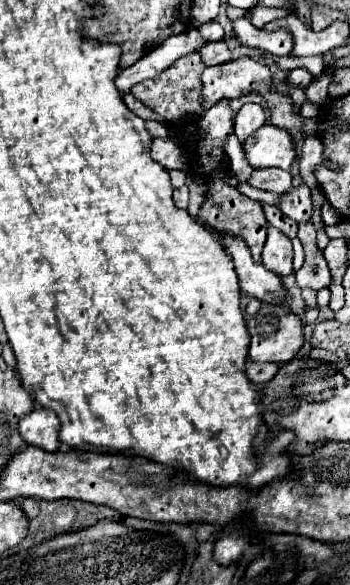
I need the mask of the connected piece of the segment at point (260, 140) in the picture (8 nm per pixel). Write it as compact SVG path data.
M271 124L261 126L255 134L241 142L247 162L253 170L263 168L281 168L289 170L295 160L295 144L285 134L285 130L275 128Z

